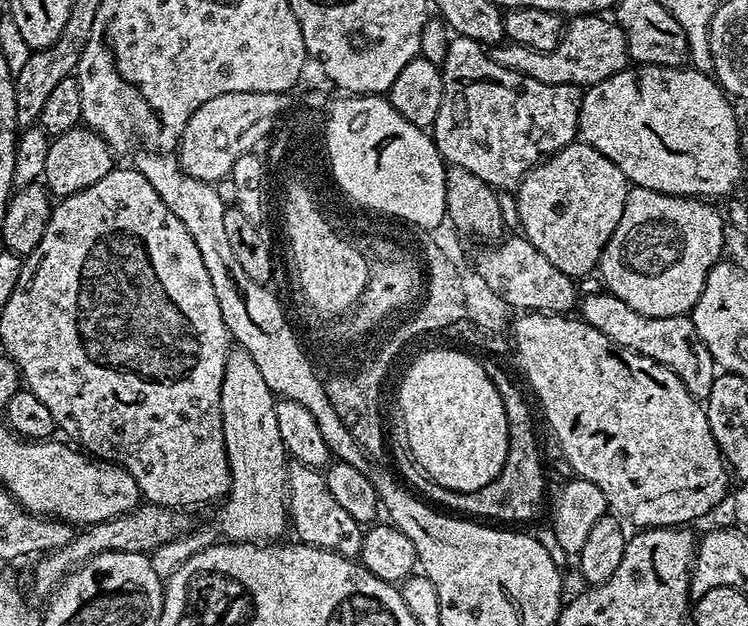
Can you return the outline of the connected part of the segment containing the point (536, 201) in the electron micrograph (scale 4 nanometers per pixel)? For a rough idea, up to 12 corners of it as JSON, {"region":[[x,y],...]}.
{"region":[[570,143],[515,189],[523,235],[566,275],[595,273],[628,179]]}

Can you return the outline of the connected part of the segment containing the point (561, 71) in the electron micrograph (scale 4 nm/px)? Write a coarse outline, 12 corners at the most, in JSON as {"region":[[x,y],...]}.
{"region":[[574,16],[549,52],[511,42],[498,66],[547,84],[591,86],[629,67],[626,34]]}

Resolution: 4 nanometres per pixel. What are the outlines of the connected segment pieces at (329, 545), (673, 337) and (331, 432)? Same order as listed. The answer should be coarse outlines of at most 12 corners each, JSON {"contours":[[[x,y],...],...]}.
{"contours":[[[287,465],[295,539],[356,558],[364,532],[324,472]],[[607,290],[578,312],[707,401],[718,365],[691,315],[654,318]],[[167,151],[134,167],[190,230],[229,337],[273,397],[310,410],[336,460],[373,461],[324,380],[271,287],[226,238],[216,184]]]}

